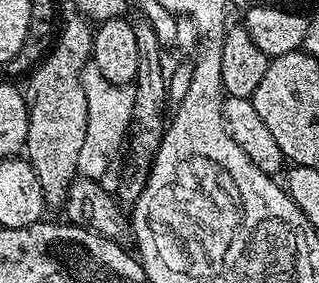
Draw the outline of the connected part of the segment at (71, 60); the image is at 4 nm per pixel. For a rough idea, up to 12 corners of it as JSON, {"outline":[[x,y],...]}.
{"outline":[[85,17],[61,27],[24,86],[30,163],[61,211],[88,132]]}

